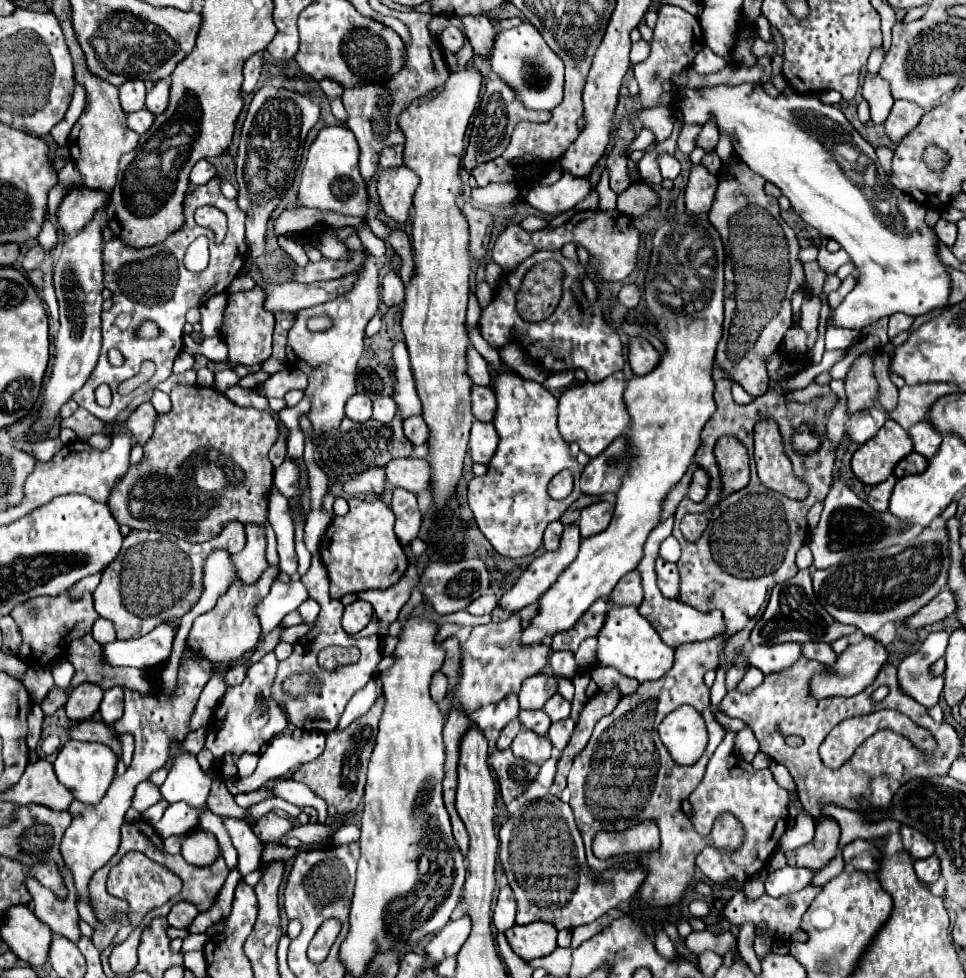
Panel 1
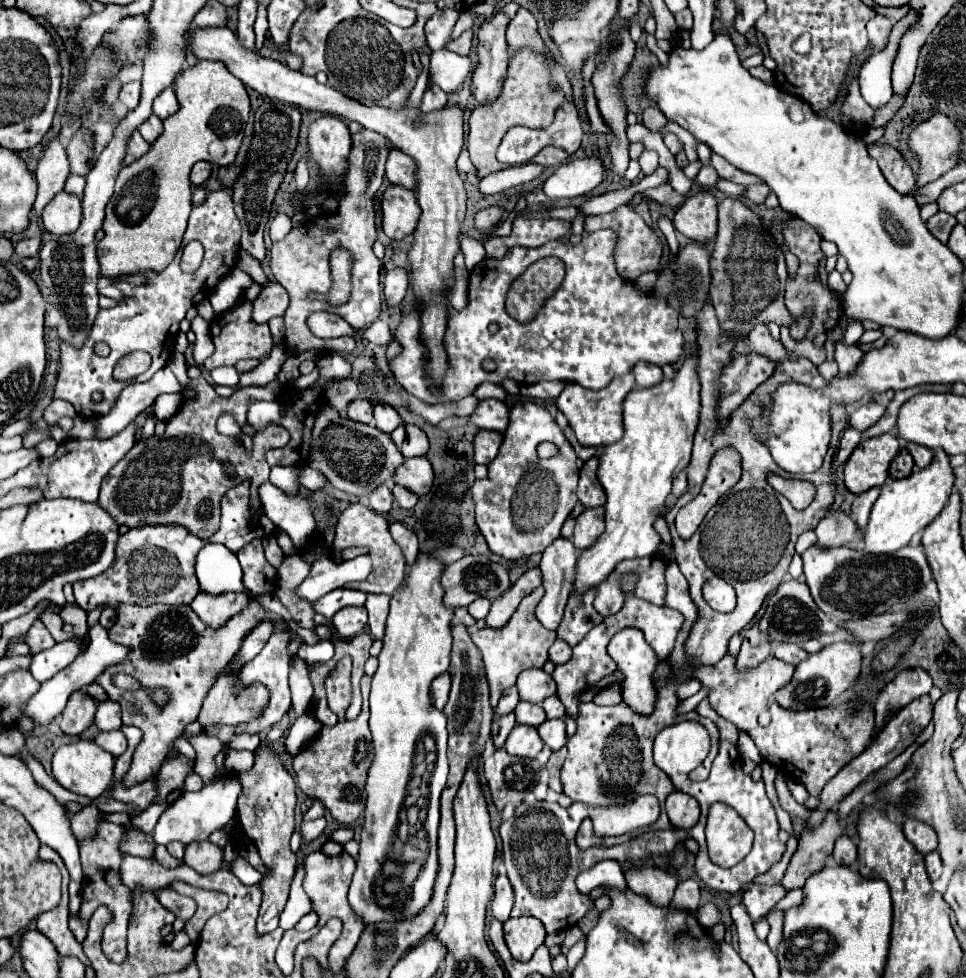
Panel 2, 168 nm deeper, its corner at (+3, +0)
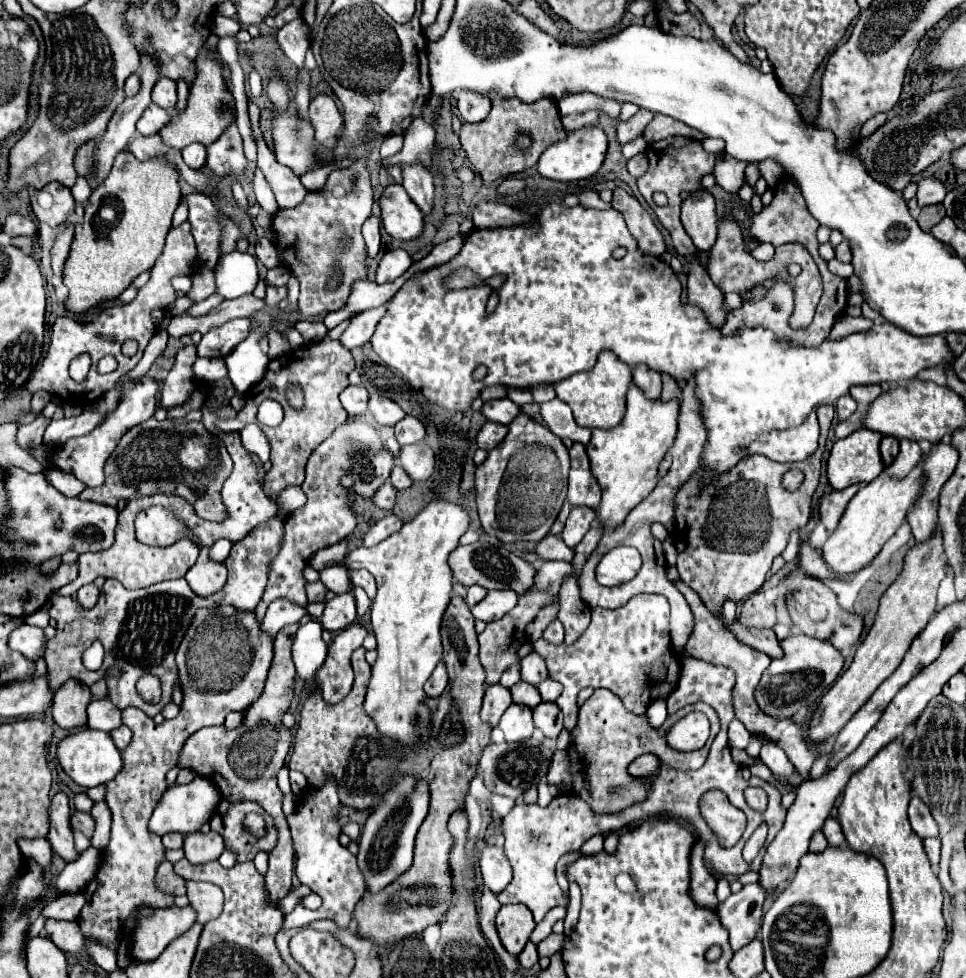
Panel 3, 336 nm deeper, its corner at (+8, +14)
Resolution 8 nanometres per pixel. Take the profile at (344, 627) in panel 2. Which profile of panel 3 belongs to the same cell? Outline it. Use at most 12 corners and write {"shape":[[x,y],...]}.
{"shape":[[336,594],[326,602],[320,622],[340,632],[356,620],[354,594]]}

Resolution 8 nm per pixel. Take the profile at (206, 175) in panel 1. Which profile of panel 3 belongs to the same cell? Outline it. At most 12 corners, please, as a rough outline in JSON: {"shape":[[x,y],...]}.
{"shape":[[190,144],[182,158],[198,170],[206,164],[206,148]]}

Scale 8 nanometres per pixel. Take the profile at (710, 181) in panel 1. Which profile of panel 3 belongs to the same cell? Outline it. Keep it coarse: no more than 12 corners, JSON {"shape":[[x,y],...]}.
{"shape":[[694,190],[682,202],[682,224],[698,250],[718,234],[716,200]]}

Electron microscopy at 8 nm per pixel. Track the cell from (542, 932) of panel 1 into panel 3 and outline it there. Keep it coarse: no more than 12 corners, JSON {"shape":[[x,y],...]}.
{"shape":[[524,904],[502,906],[496,928],[518,956],[536,922]]}

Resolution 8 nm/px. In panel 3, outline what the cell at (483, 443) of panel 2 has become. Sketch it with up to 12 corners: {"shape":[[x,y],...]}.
{"shape":[[486,422],[478,436],[478,448],[492,450],[504,440],[508,426]]}

